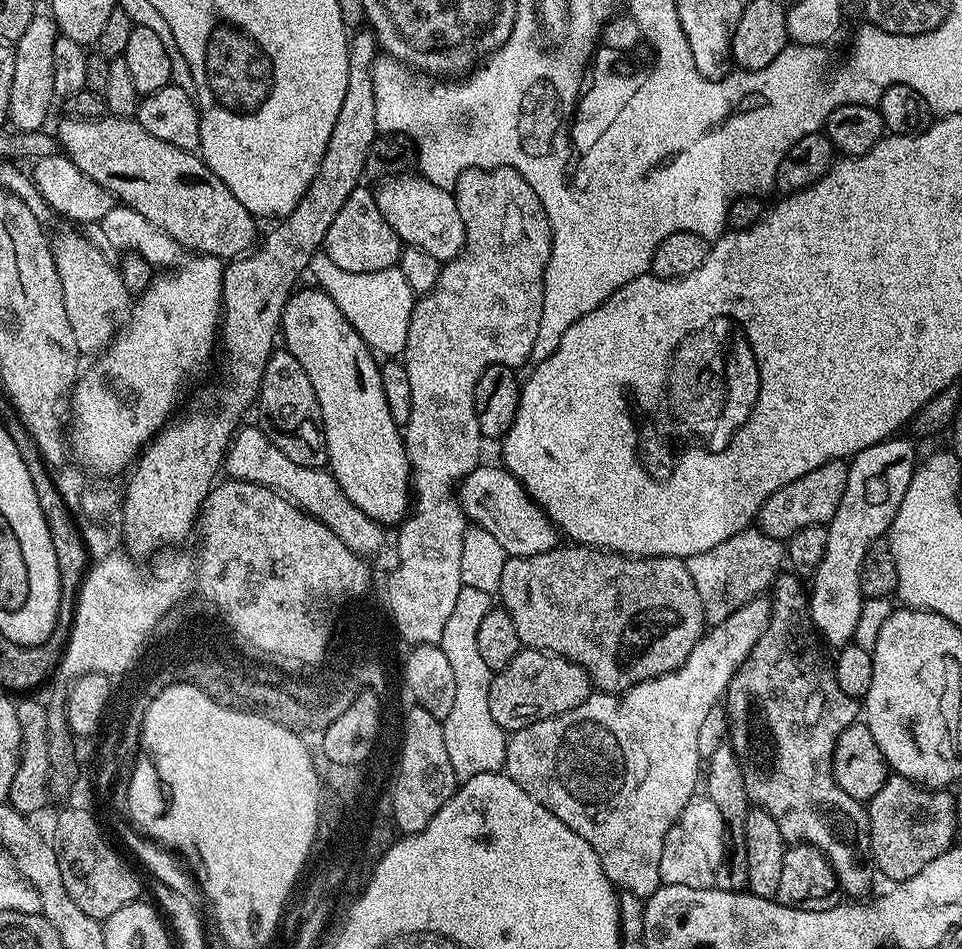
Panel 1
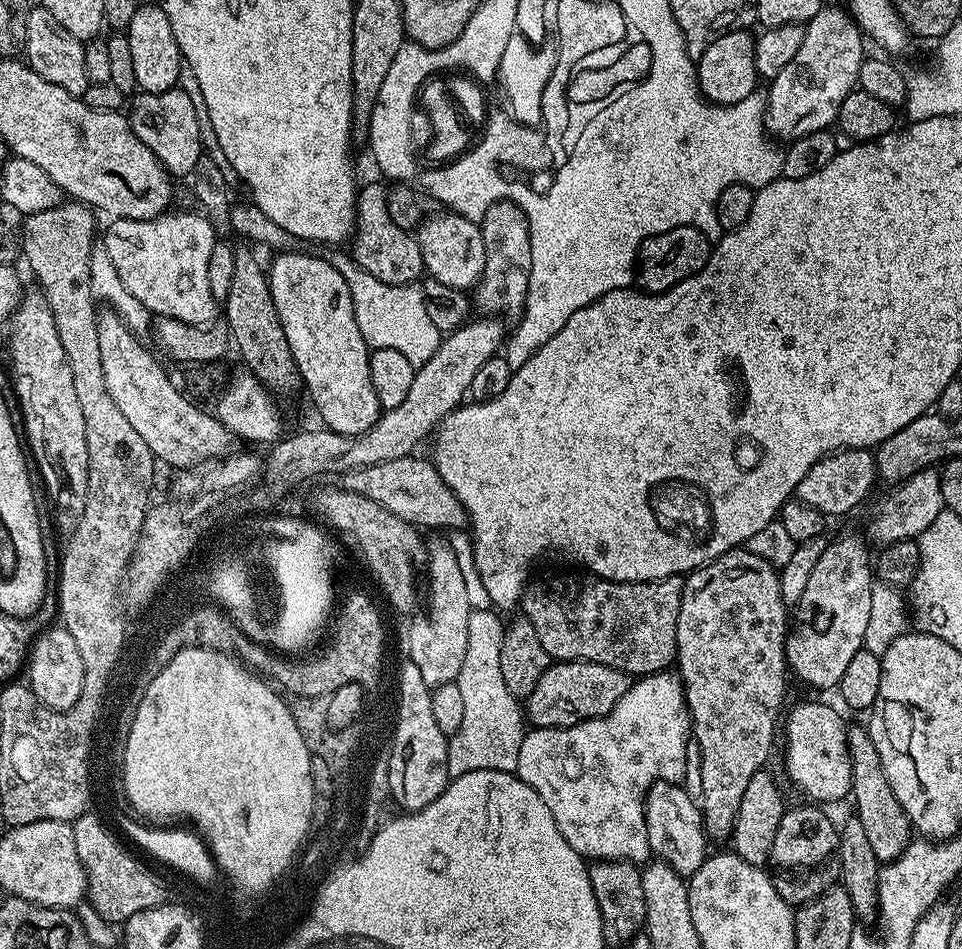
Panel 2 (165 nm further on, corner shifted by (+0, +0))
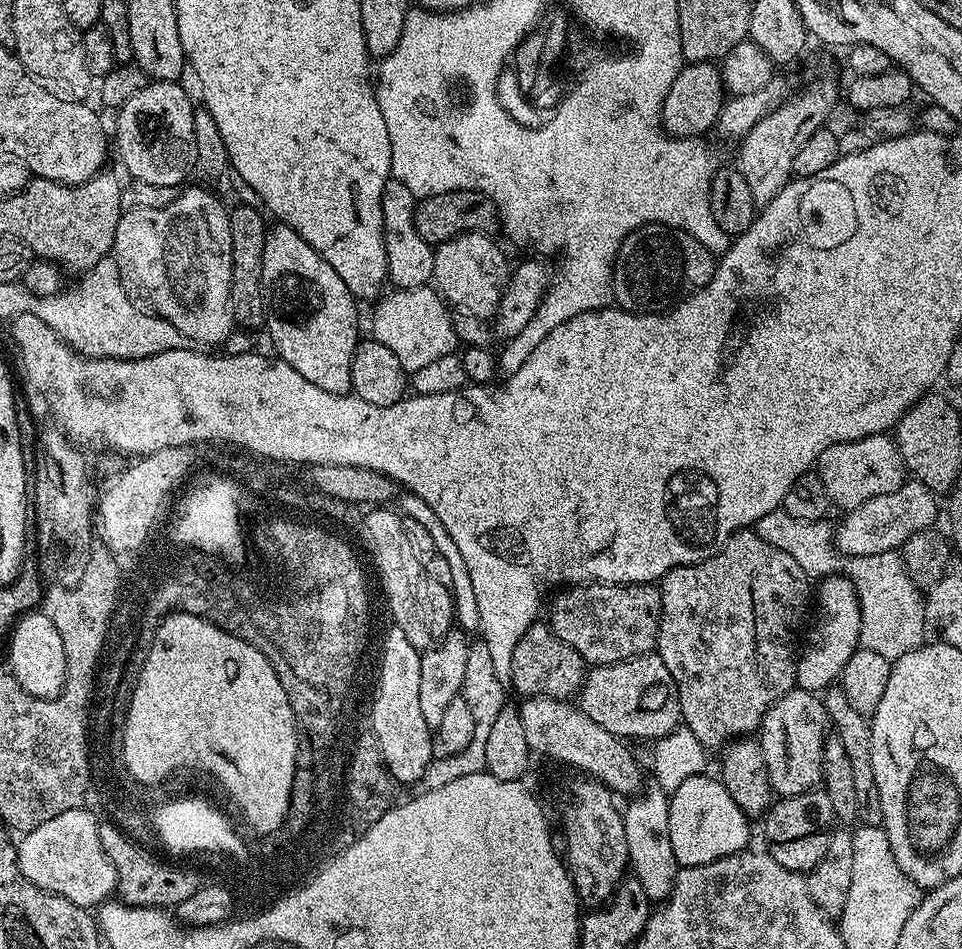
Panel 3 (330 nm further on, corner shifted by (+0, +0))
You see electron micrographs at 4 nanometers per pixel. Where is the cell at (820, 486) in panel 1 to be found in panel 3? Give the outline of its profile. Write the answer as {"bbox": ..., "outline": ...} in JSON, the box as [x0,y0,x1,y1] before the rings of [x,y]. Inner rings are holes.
{"bbox":[814,434,906,510],"outline":[[[888,434],[867,436],[861,440],[830,446],[822,450],[814,471],[822,478],[822,486],[826,486],[829,501],[835,507],[837,504],[840,510],[862,506],[862,502],[870,502],[870,498],[878,498],[878,494],[890,494],[903,486],[906,479],[906,469],[896,449],[895,439]]]}

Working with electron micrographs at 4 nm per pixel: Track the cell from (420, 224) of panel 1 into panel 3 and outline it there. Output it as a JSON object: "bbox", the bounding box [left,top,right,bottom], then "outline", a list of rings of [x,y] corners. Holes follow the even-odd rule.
{"bbox":[431,232,510,318],"outline":[[[464,232],[461,236],[450,238],[446,242],[435,245],[434,274],[431,283],[437,292],[444,297],[449,305],[457,304],[461,313],[481,318],[492,318],[496,315],[496,307],[504,297],[504,288],[508,285],[510,263],[504,257],[504,252],[492,241],[491,235],[483,232]]]}

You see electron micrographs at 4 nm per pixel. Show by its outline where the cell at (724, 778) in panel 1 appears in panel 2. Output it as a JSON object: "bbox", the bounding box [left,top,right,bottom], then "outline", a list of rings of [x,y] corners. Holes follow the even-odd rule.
{"bbox":[674,546,790,842],"outline":[[[744,546],[732,548],[718,559],[687,573],[683,582],[674,664],[684,683],[688,712],[692,716],[691,735],[701,752],[702,794],[698,803],[704,813],[704,835],[712,842],[728,842],[738,818],[738,806],[742,806],[742,793],[750,778],[767,765],[764,763],[772,752],[772,743],[778,740],[778,721],[785,707],[784,691],[790,676],[788,659],[784,657],[784,641],[790,631],[790,608],[782,598],[777,565],[766,558],[758,558],[758,554]]]}

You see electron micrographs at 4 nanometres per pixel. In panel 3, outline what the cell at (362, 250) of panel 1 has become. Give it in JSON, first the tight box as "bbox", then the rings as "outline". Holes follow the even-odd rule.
{"bbox":[382,178,434,289],"outline":[[[389,178],[382,190],[382,226],[384,227],[384,245],[386,246],[386,266],[388,280],[393,289],[423,288],[434,274],[433,245],[425,242],[422,234],[414,227],[414,210],[418,203],[416,197],[402,182]]]}

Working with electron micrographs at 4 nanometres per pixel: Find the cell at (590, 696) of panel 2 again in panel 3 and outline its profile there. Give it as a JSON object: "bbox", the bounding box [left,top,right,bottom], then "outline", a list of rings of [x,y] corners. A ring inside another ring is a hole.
{"bbox":[578,654,682,742],"outline":[[[658,654],[636,656],[632,660],[623,660],[617,664],[602,664],[593,667],[584,677],[584,684],[578,693],[578,707],[586,714],[586,718],[598,722],[602,730],[610,730],[610,734],[621,738],[637,736],[640,740],[657,742],[664,736],[670,735],[682,724],[676,683],[670,670],[666,670],[666,662],[662,662]]]}

